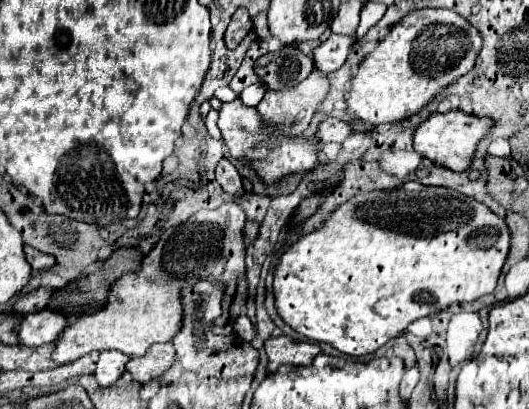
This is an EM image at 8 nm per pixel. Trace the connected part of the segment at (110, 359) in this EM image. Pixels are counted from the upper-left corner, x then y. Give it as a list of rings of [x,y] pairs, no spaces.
[[[114,350],[102,352],[96,362],[96,372],[94,372],[98,386],[110,388],[126,372],[128,362],[130,362],[130,356],[122,352],[114,352]]]

